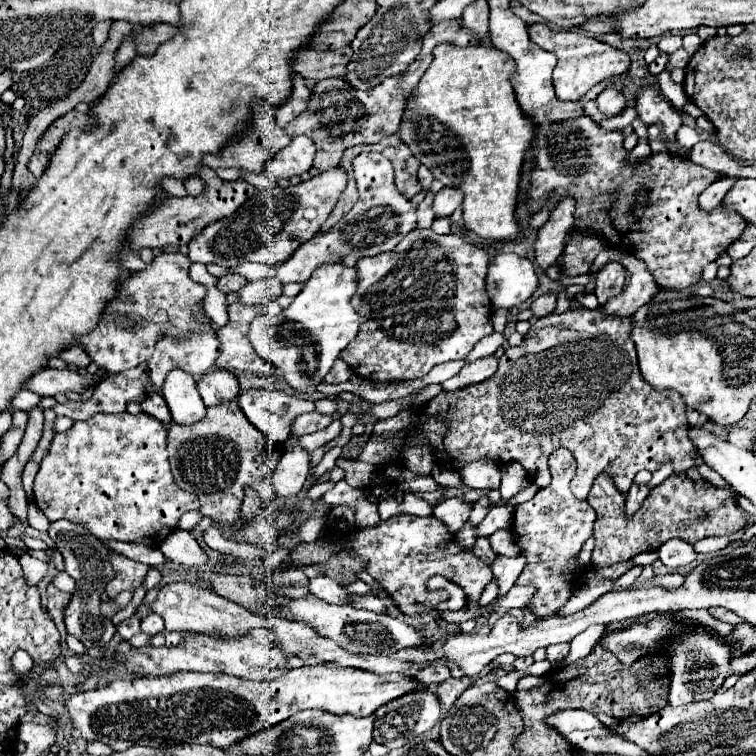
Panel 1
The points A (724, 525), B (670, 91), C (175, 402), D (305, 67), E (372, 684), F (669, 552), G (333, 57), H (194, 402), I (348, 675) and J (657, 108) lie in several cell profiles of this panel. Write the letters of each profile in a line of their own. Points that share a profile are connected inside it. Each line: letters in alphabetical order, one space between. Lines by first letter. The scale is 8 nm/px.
A
B
C H
D G
E I
F
J

